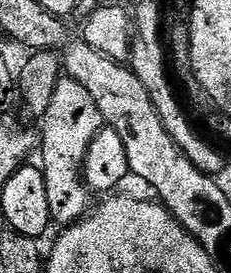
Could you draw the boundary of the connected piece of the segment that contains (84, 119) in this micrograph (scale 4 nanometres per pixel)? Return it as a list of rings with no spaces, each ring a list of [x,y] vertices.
[[[61,78],[55,86],[55,92],[48,103],[47,110],[39,118],[41,124],[41,161],[40,167],[47,182],[47,203],[51,206],[53,224],[68,226],[77,223],[90,211],[91,193],[85,185],[83,169],[85,155],[99,130],[106,127],[99,106],[79,82]]]

